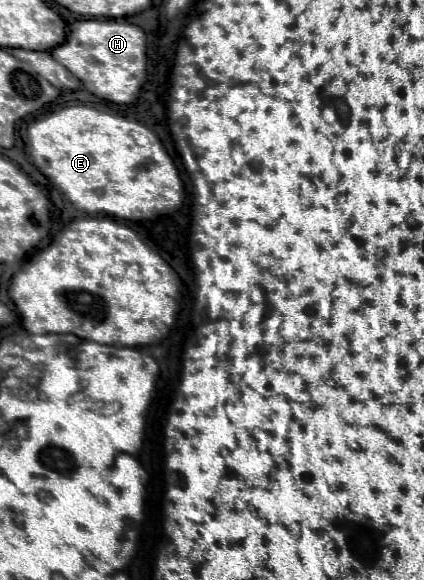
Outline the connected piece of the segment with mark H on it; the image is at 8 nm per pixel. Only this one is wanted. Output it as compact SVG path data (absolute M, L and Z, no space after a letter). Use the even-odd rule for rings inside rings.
M97 18L77 20L71 24L67 40L53 48L51 56L69 68L89 90L91 94L115 102L115 104L131 104L135 102L143 82L147 68L147 44L145 32L125 19Z

